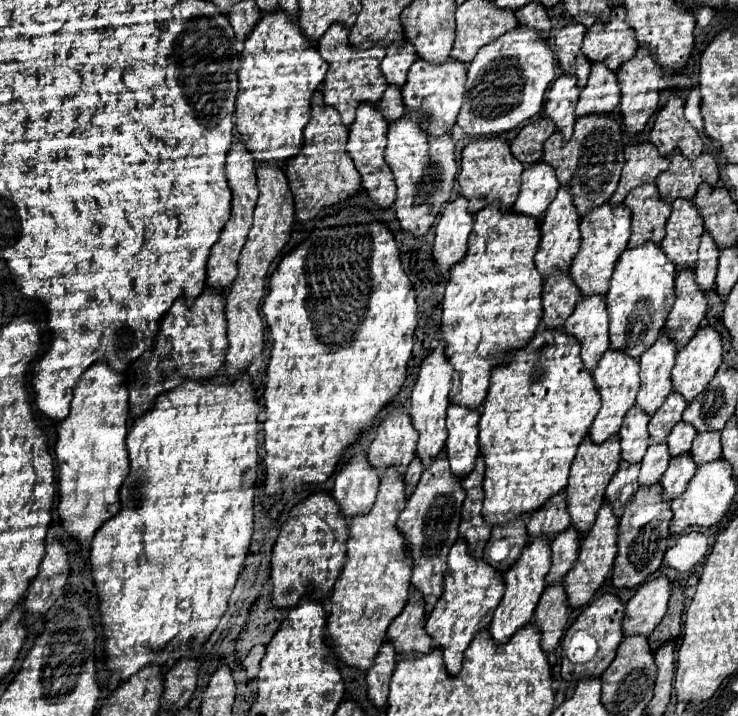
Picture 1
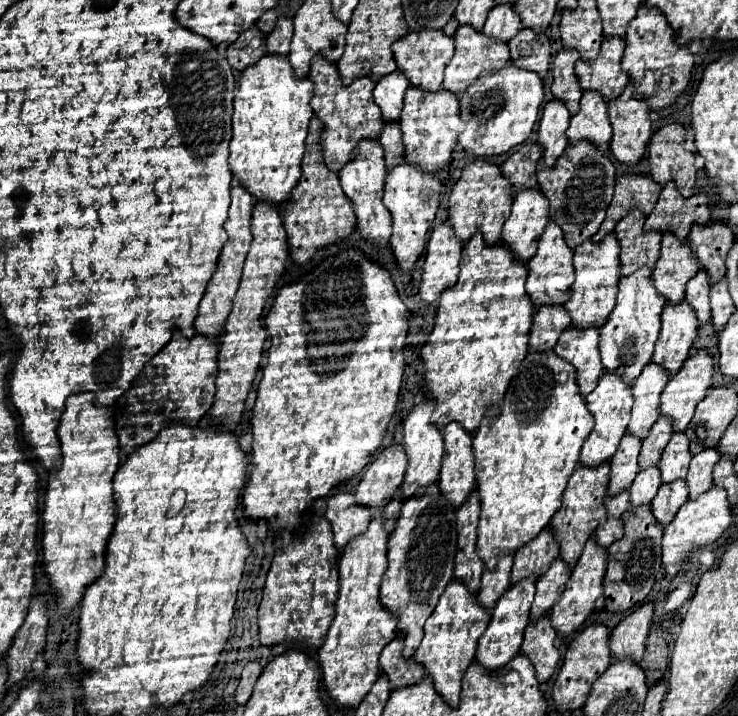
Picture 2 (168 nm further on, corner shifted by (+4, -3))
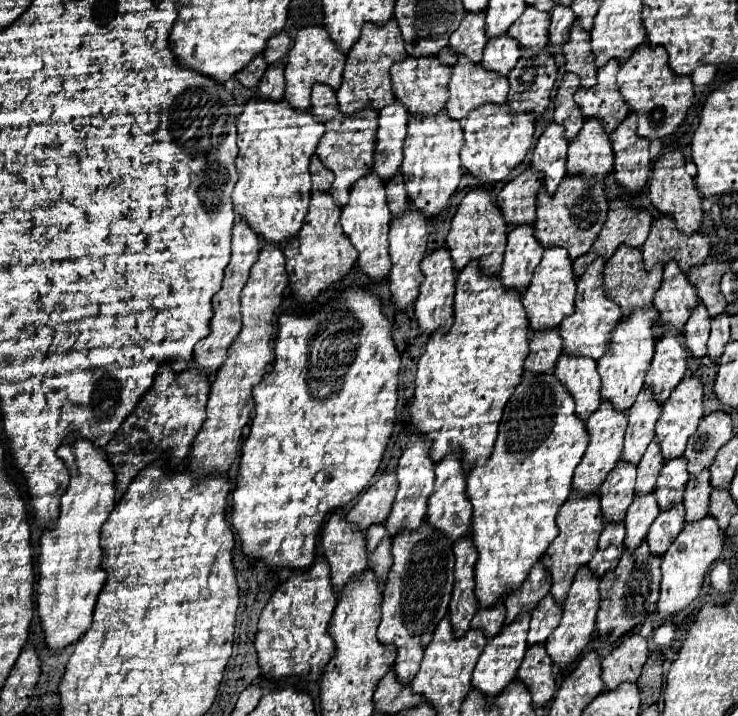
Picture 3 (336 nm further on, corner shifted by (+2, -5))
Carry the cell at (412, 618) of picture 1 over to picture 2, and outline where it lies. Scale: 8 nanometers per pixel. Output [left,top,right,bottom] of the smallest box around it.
[380,635,426,691]

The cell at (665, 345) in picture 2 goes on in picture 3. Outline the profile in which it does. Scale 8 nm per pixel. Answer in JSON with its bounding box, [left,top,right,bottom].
[644,329,688,403]

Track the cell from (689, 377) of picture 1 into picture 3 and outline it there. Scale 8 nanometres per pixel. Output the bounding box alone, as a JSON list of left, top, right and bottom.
[656,375,704,459]

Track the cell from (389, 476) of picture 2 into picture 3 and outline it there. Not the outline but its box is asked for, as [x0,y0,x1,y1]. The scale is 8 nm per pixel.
[346,471,398,529]

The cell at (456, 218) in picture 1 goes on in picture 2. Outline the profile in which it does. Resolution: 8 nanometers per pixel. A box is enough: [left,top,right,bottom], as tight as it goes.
[420,223,462,305]

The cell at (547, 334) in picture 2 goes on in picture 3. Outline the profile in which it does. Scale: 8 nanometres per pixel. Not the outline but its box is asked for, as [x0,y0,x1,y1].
[524,327,562,373]

